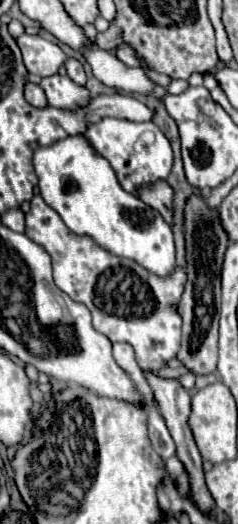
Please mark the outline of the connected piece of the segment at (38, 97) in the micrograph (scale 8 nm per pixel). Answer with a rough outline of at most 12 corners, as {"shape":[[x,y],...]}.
{"shape":[[25,84],[25,100],[35,108],[47,104],[43,88]]}

